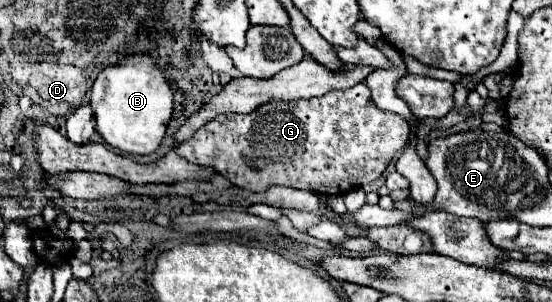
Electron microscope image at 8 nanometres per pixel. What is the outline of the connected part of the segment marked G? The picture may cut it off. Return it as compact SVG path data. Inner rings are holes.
M359 82L349 90L331 90L325 96L311 100L267 102L251 114L221 114L199 128L187 142L179 144L175 152L191 164L213 168L235 186L251 192L265 192L269 186L289 186L331 196L347 194L353 188L377 180L395 154L407 146L409 134L409 122L399 114L379 110L371 102L371 90L367 84ZM247 160L253 162L253 168L247 164Z

